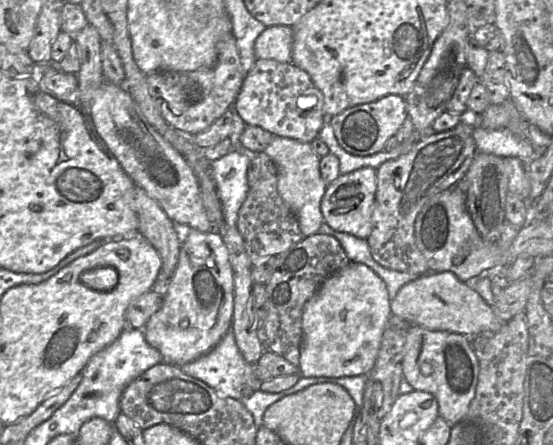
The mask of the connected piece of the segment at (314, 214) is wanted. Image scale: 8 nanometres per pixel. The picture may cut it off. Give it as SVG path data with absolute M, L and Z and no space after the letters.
M279 136L273 137L264 152L276 165L278 193L295 214L302 235L308 237L318 233L324 223L320 204L327 188L319 169L321 158L312 150L310 143Z

